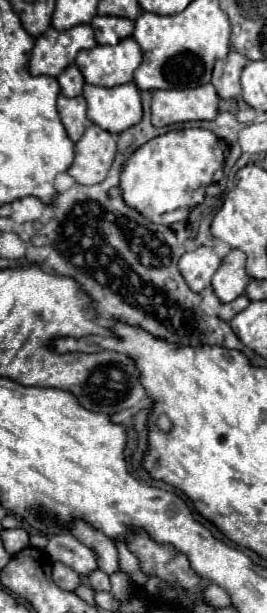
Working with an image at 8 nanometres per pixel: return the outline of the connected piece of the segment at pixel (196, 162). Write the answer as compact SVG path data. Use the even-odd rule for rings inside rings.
M178 129L150 139L126 161L120 177L122 197L128 207L152 223L172 225L184 221L204 201L204 191L223 175L224 151L208 129Z

